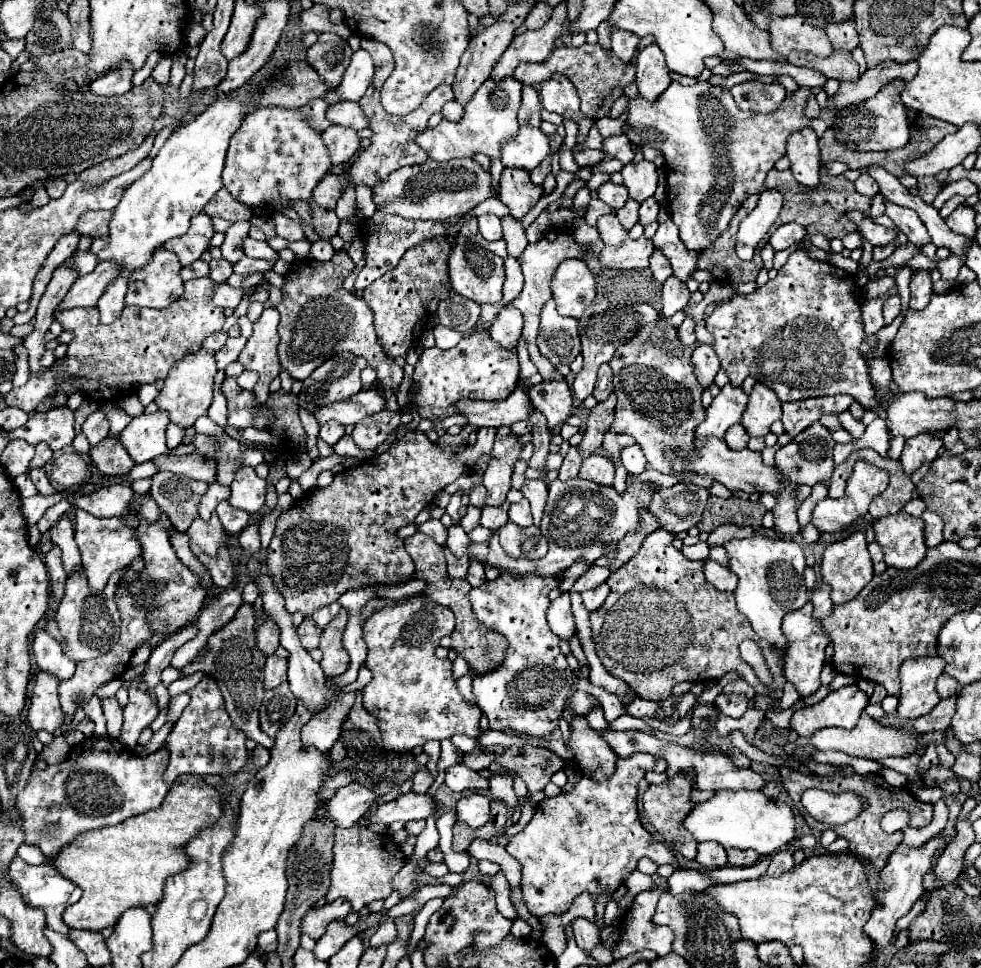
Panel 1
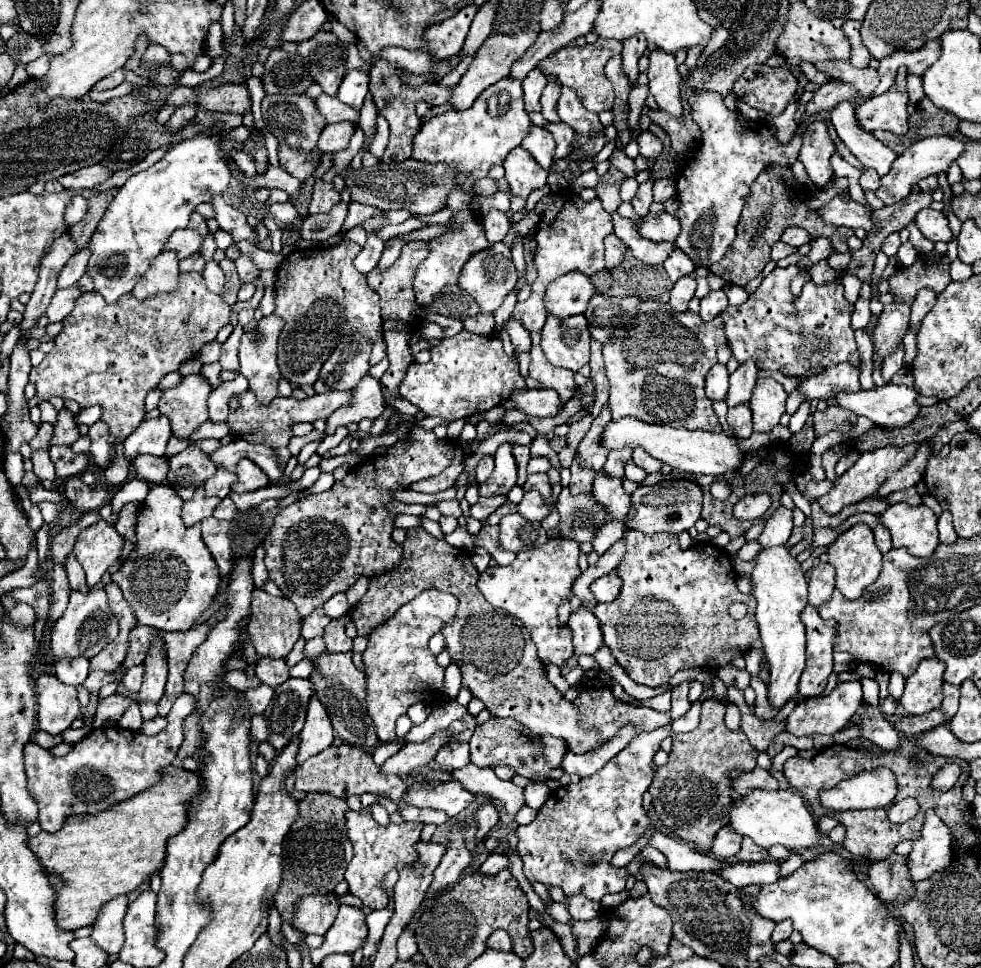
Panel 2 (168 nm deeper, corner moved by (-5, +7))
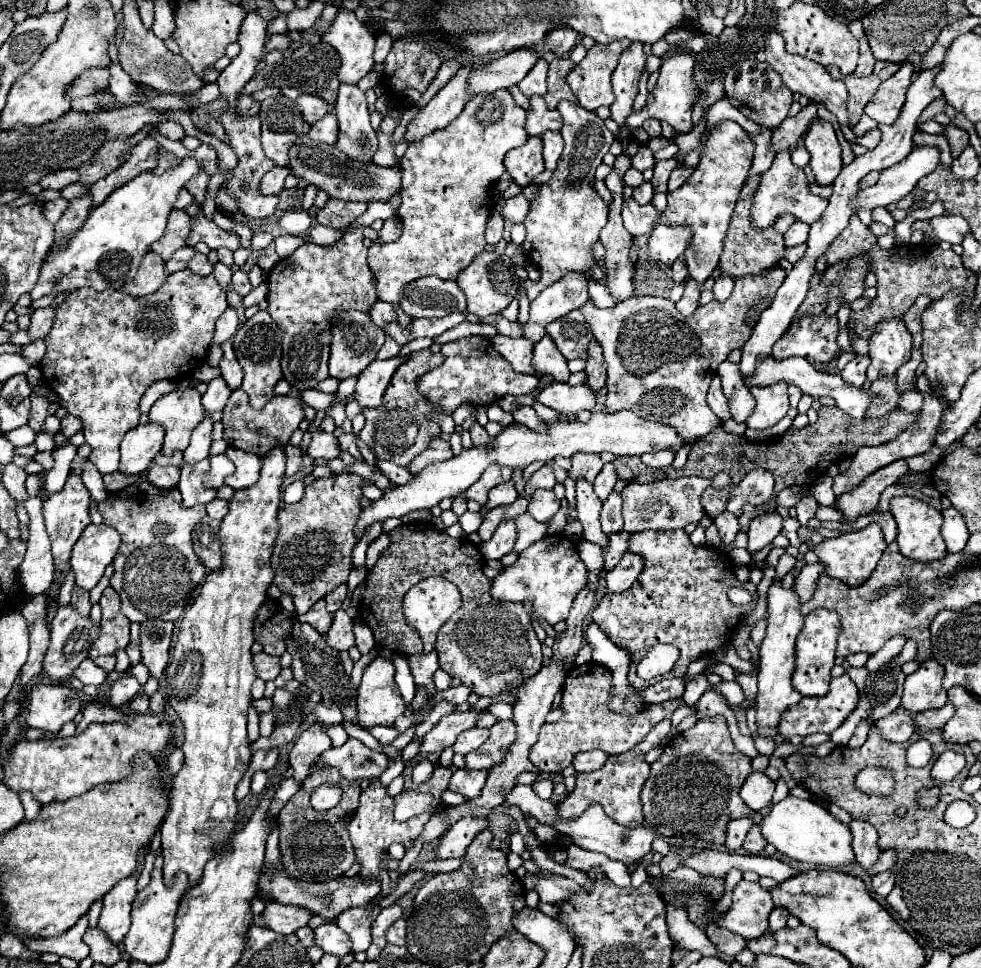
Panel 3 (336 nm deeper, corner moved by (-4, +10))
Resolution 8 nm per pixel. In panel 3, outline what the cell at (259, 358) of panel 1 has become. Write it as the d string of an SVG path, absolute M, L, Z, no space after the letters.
M258 310L252 318L244 322L242 328L236 330L232 342L234 342L234 354L244 372L242 390L248 394L252 408L264 408L264 404L274 398L274 386L282 378L282 370L280 370L282 332L266 310Z

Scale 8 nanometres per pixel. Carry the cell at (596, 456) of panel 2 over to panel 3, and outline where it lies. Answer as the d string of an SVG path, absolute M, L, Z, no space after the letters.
M576 454L572 456L572 468L568 470L568 476L572 480L588 480L594 482L596 476L602 470L602 460L596 454Z

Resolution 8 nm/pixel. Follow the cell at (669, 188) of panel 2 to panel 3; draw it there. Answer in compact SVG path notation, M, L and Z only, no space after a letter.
M678 166L672 174L670 174L670 182L668 182L668 192L672 192L672 190L676 190L676 188L680 188L686 180L688 180L688 176L694 172L694 168L690 168L690 166Z

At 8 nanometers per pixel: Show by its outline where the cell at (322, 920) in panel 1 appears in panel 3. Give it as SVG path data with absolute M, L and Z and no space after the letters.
M268 902L266 910L262 912L264 926L274 930L276 934L294 934L298 928L306 926L312 914L306 908L296 908L296 906L284 906L276 902Z

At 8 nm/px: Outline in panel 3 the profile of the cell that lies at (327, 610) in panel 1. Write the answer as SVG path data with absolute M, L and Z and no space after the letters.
M340 584L332 592L328 592L328 596L324 596L324 600L328 604L328 612L340 610L344 606L346 598L348 598L348 584Z

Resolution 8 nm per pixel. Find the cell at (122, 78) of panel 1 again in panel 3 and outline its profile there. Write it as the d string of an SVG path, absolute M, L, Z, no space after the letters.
M88 68L68 86L68 98L74 100L80 96L90 96L92 92L104 88L108 88L108 68Z

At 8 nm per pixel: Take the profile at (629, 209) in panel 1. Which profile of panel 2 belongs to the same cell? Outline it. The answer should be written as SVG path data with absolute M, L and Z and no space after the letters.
M645 181L639 185L639 191L637 195L633 197L631 205L633 205L633 211L639 215L639 217L645 217L649 213L649 205L653 203L653 183L651 181Z

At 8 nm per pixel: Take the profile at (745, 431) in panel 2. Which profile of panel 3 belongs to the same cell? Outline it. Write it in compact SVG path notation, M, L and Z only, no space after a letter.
M728 360L722 362L718 366L718 376L722 380L722 390L724 390L724 396L728 400L732 418L736 422L744 422L752 414L754 400L752 400L750 388L746 388L742 382L742 374L738 370L738 364L732 364Z

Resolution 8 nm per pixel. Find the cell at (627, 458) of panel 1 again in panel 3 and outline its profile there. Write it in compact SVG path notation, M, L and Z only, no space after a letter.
M652 450L640 456L644 464L652 466L652 468L666 468L674 462L674 452L672 450Z

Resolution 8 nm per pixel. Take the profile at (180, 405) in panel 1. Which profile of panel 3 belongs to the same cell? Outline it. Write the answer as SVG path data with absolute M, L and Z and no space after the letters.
M190 386L186 390L172 390L150 408L150 422L160 424L166 432L162 444L164 456L184 452L188 448L192 430L204 418L204 408L200 400L202 396L196 392L194 386Z

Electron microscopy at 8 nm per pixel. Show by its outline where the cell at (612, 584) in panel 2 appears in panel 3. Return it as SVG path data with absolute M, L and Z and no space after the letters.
M624 552L620 562L606 572L606 588L608 592L624 592L632 586L632 582L644 570L644 556Z

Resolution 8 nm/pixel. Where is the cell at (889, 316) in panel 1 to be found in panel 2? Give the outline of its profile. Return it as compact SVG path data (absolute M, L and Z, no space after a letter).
M889 303L885 305L883 313L879 315L877 327L873 331L873 343L875 343L875 351L879 353L879 357L883 359L905 335L907 327L909 327L909 305L907 303Z

